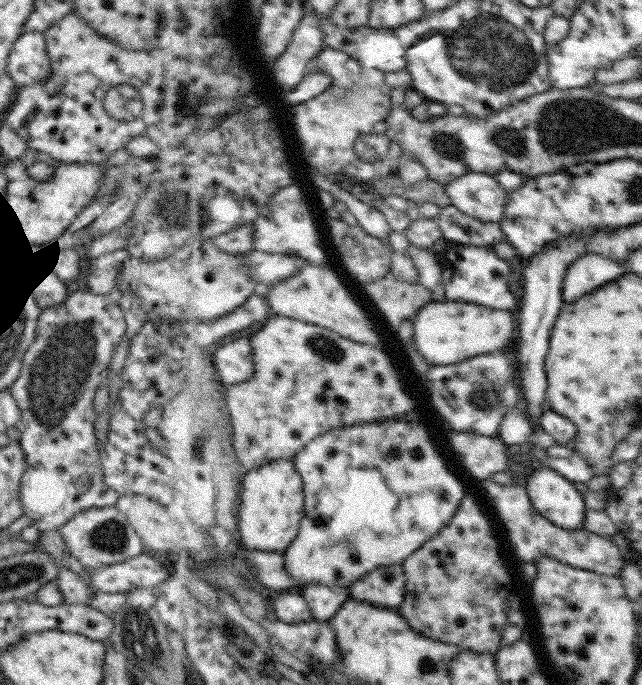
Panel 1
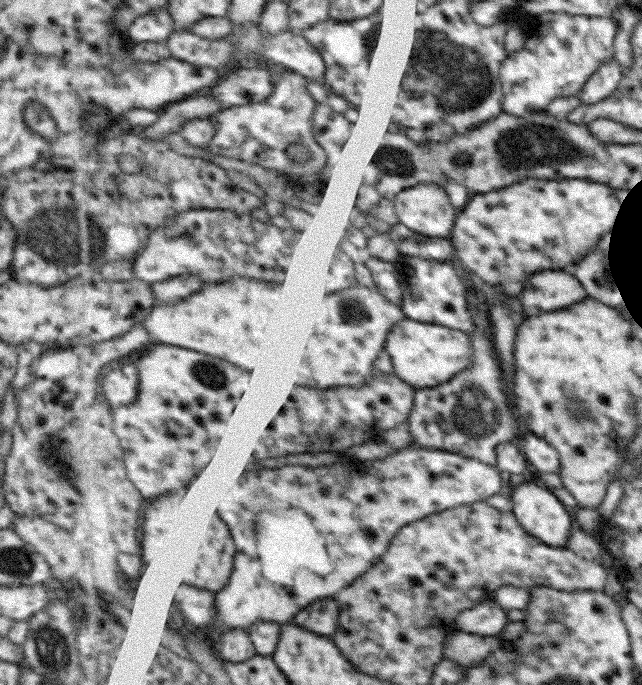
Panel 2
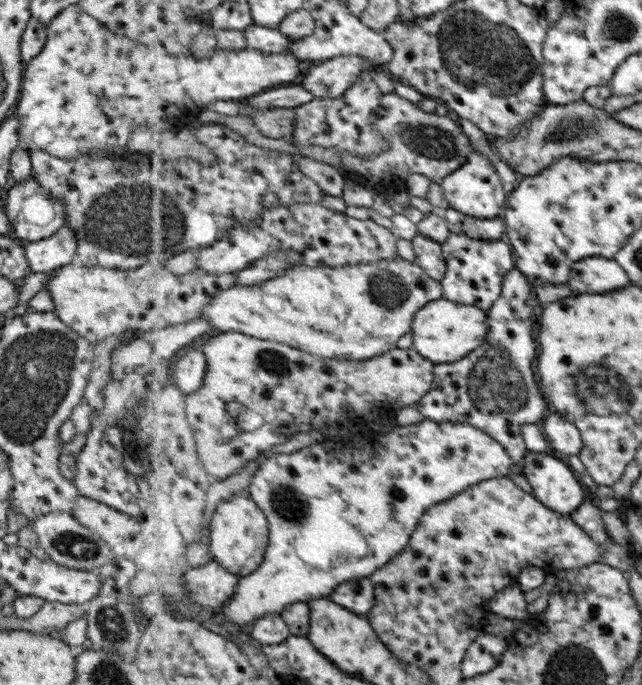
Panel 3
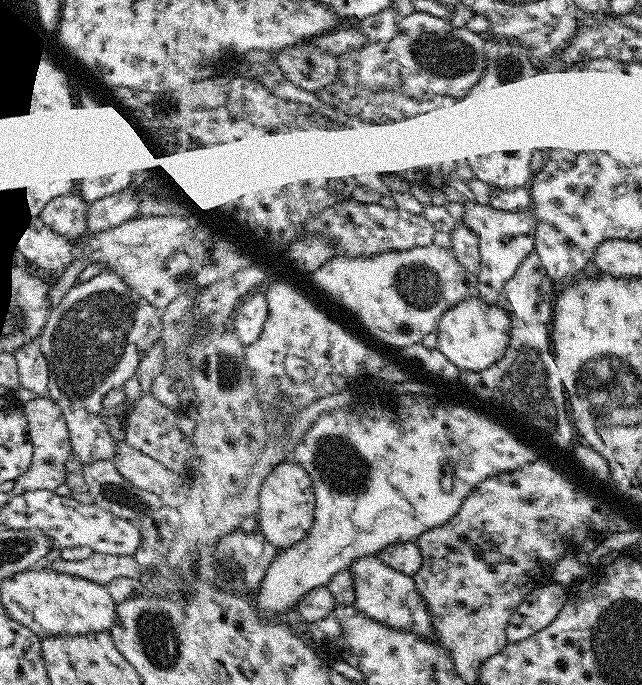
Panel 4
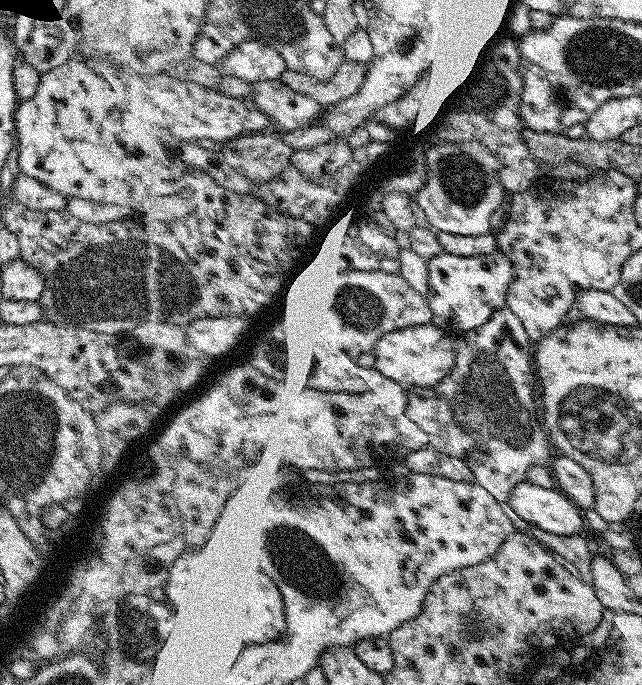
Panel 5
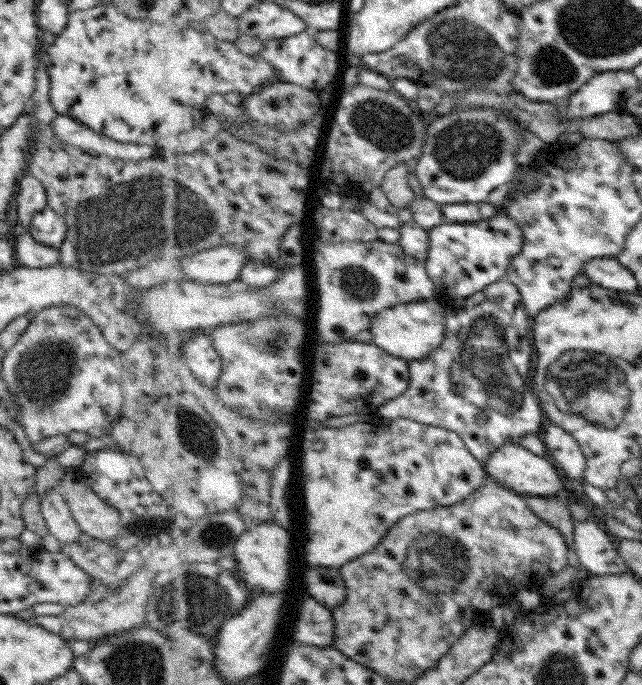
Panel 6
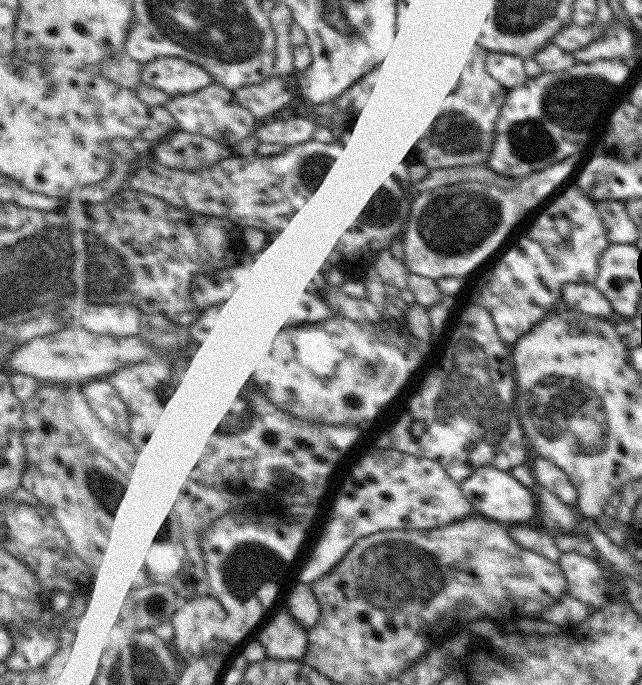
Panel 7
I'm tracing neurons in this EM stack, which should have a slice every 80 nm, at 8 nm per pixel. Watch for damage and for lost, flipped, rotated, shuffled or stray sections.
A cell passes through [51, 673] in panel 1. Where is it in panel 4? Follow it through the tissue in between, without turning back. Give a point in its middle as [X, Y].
[51, 604]

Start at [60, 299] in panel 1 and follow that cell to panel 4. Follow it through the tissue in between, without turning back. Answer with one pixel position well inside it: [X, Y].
[33, 239]

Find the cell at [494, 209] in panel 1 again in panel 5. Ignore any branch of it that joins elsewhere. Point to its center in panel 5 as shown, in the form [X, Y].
[466, 189]

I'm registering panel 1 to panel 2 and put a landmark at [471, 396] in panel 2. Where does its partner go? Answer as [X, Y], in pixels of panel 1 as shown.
[488, 373]

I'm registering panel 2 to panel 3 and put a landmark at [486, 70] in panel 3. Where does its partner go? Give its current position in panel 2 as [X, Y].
[442, 87]

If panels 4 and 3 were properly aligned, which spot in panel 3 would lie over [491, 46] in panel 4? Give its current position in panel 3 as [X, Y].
[464, 133]

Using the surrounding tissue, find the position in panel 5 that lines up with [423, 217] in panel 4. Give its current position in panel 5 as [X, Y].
[363, 245]

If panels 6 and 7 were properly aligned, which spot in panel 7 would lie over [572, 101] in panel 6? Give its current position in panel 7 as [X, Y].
[553, 175]

